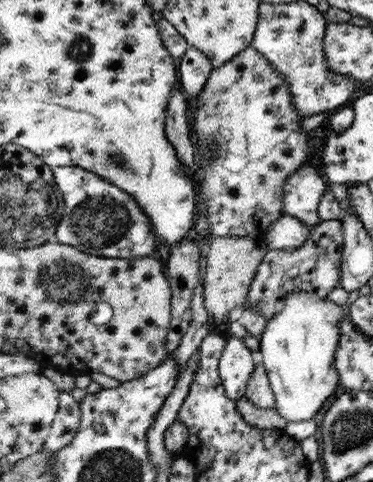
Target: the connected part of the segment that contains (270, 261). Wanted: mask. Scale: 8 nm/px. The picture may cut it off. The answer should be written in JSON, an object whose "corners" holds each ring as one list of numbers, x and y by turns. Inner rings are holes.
{"corners":[[328,220,312,227,311,237,302,247,296,249,268,250,253,279,248,297,240,312,254,308,267,320,273,318,284,299,290,294,304,292,324,299,341,285,341,258,344,256,344,229,341,220]]}

